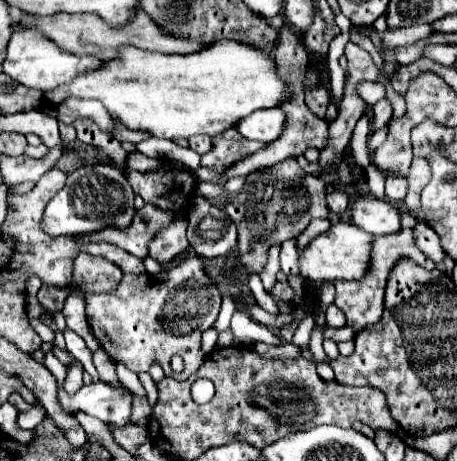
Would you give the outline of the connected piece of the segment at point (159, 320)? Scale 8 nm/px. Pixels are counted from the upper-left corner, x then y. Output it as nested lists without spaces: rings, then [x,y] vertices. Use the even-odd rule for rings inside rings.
[[[187,258],[175,268],[163,270],[155,276],[133,276],[133,292],[87,294],[85,304],[93,334],[115,362],[123,362],[129,370],[141,372],[149,370],[157,360],[163,366],[165,376],[187,380],[205,360],[201,334],[215,324],[221,310],[221,296],[217,286],[203,272],[203,262],[199,258]],[[173,354],[179,354],[185,362],[181,374],[175,374],[169,366]]]

